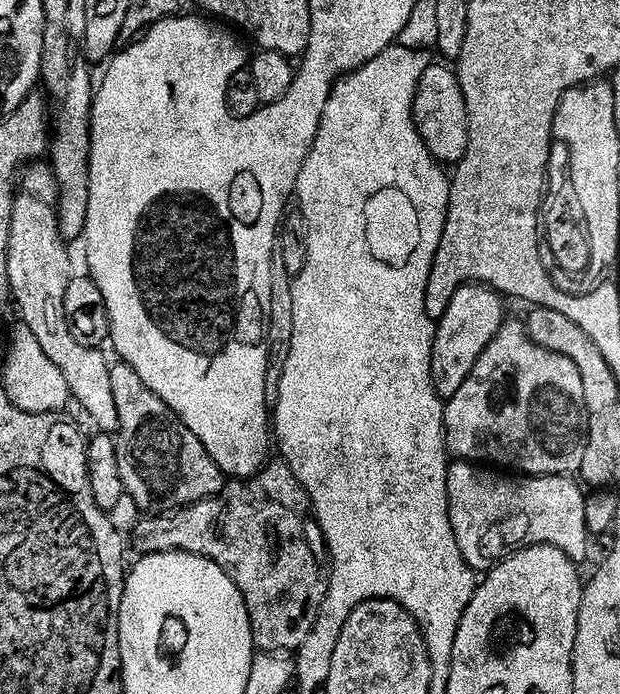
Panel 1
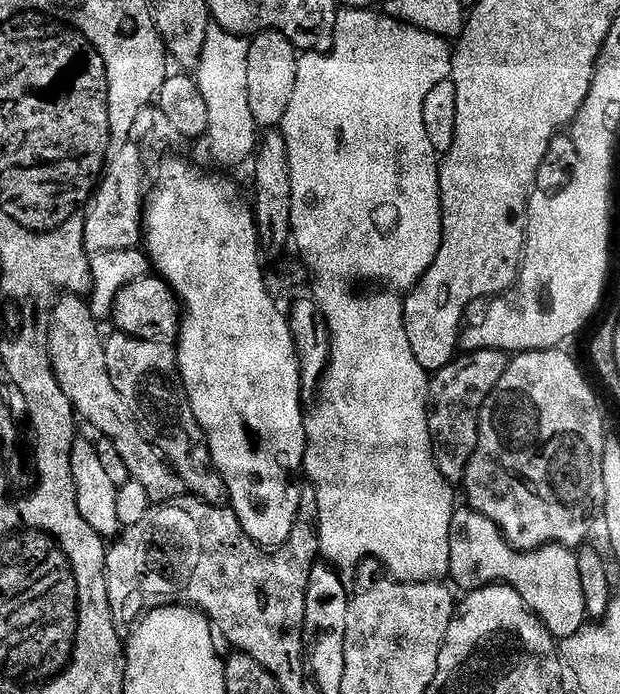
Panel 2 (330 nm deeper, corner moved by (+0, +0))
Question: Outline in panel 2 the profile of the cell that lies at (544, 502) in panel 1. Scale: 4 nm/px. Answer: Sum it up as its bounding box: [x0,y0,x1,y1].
[448,511,588,641]

